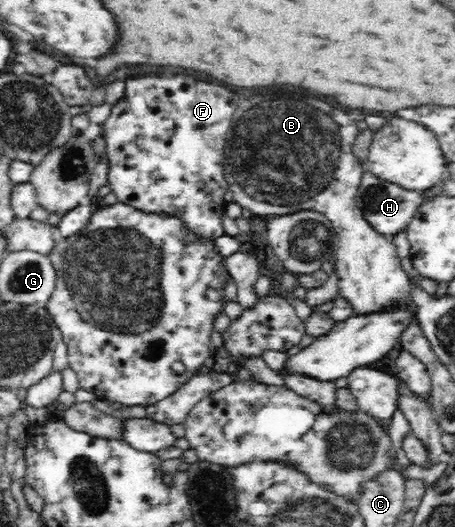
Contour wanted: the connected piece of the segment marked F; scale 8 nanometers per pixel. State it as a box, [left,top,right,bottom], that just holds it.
[103,75,240,240]

